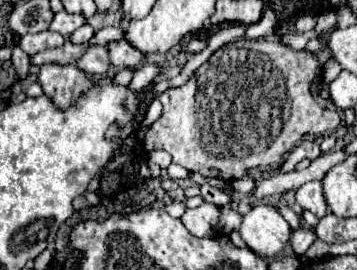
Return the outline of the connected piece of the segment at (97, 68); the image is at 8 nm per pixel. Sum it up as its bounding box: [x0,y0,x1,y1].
[76,47,110,75]

